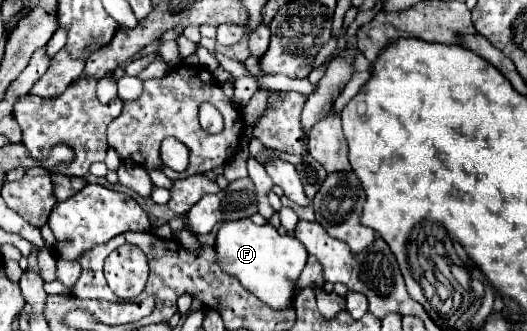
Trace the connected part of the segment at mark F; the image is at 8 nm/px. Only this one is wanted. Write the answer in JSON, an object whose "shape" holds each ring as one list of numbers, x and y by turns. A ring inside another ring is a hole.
{"shape":[[251,218,225,220,221,222,215,238,215,252,221,270,235,276,265,304,275,310,291,306,295,296,295,282,307,262,307,250,295,236,281,236,273,226,259,226]]}

